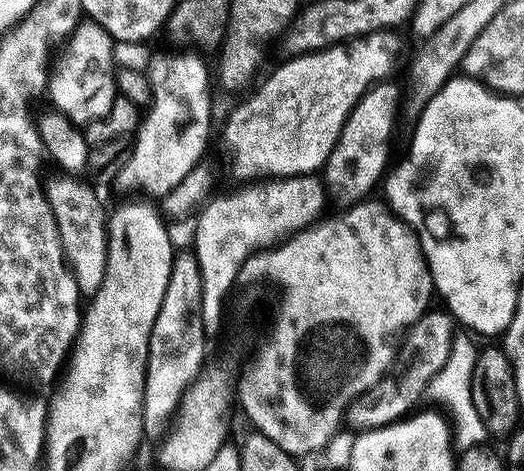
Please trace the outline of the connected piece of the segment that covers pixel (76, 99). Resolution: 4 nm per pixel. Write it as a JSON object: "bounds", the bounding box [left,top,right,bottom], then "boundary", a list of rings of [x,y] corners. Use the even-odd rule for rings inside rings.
{"bounds":[49,20,117,127],"boundary":[[[84,20],[70,34],[71,43],[67,58],[49,79],[49,94],[58,112],[64,113],[76,127],[86,127],[97,119],[109,115],[109,107],[113,107],[117,96],[115,77],[116,42],[102,27],[94,21]]]}

